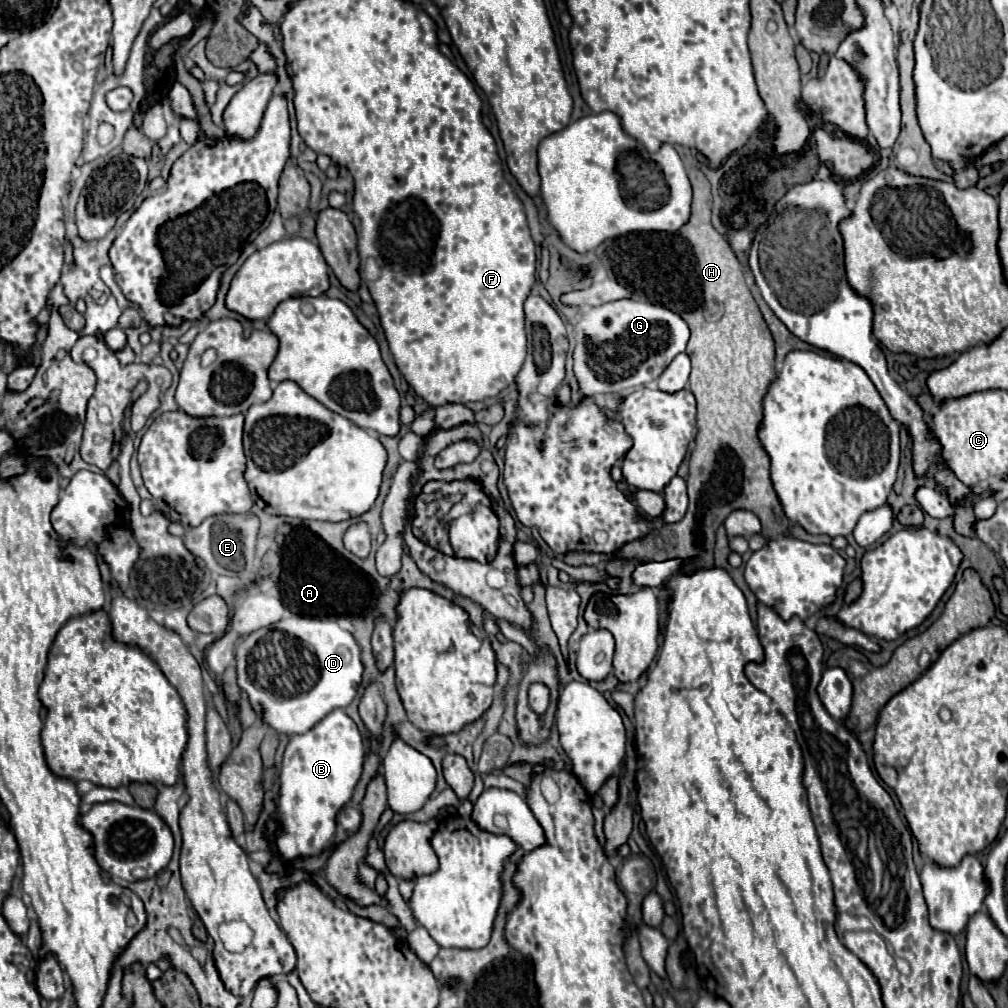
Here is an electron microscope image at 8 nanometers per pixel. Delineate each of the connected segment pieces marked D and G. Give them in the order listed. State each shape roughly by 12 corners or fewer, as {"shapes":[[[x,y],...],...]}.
{"shapes":[[[291,616],[235,646],[237,684],[281,736],[347,708],[361,648]],[[621,298],[575,324],[581,402],[659,378],[689,326]]]}

